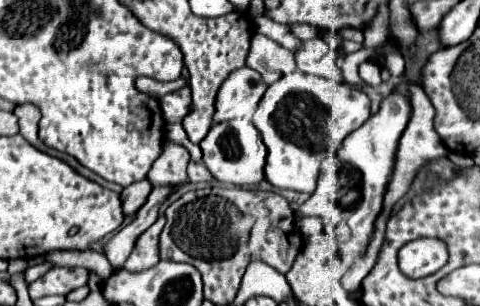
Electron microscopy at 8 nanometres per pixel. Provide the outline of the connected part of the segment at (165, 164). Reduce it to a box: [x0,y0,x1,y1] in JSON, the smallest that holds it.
[147,141,189,187]

